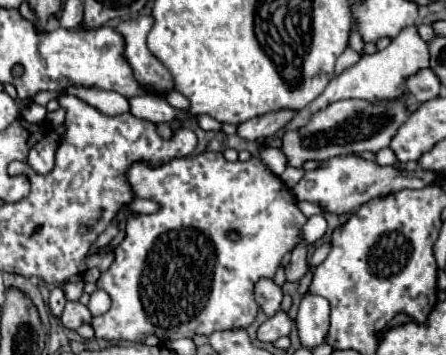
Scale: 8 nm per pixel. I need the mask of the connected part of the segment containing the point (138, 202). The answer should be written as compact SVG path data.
M135 198L129 206L129 210L139 212L139 214L153 214L159 210L159 204L155 200L143 200L143 198Z

